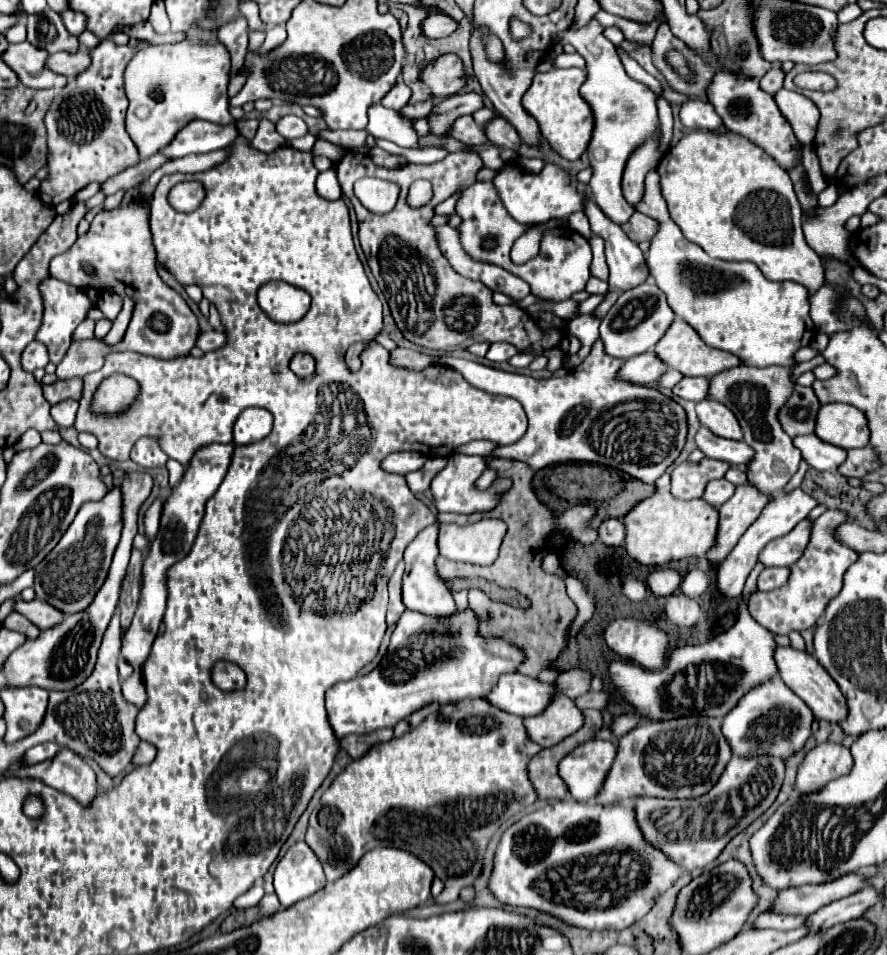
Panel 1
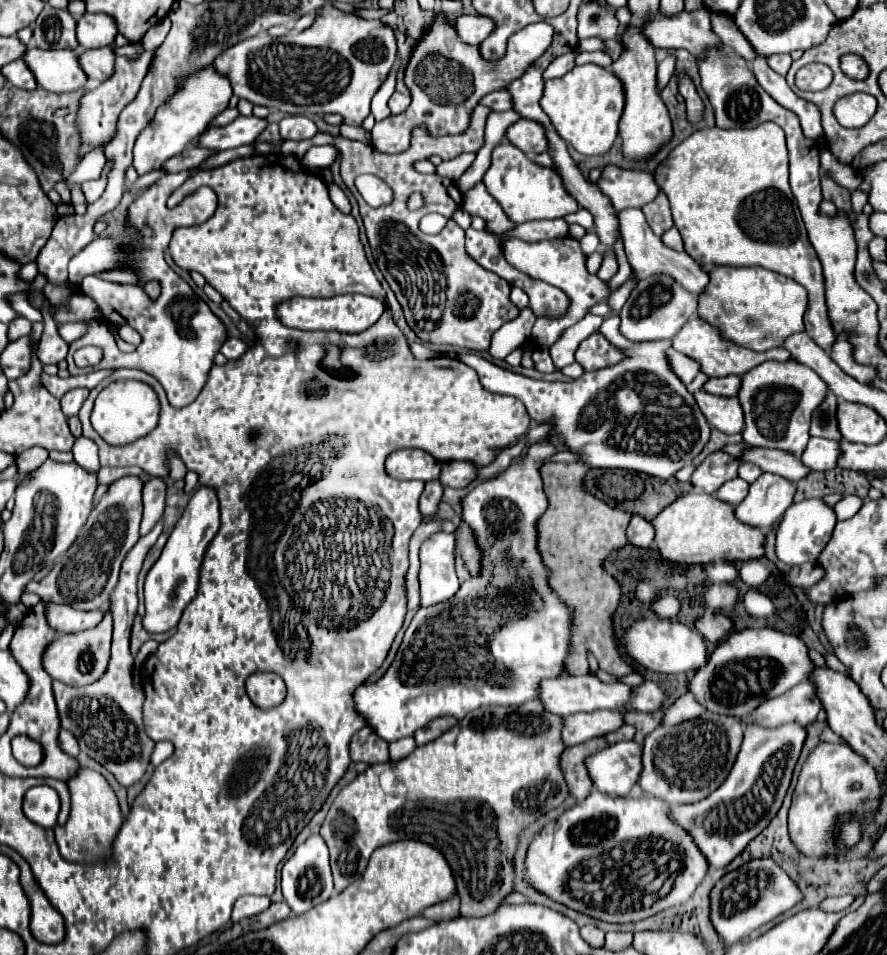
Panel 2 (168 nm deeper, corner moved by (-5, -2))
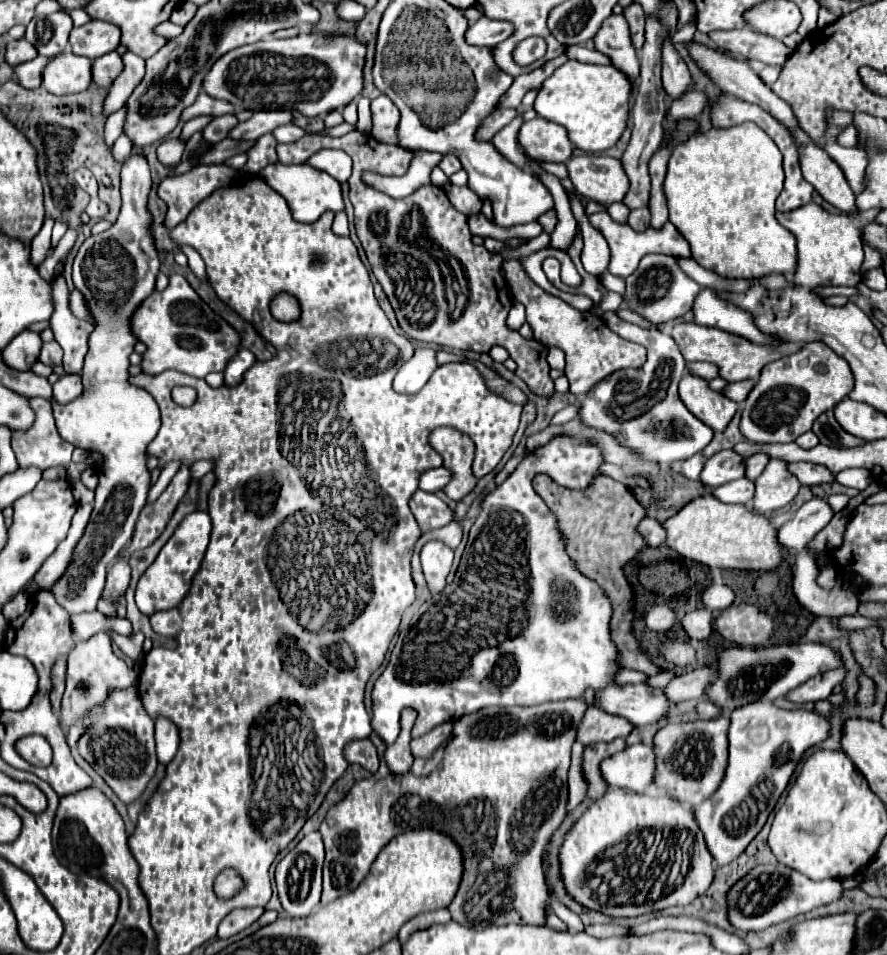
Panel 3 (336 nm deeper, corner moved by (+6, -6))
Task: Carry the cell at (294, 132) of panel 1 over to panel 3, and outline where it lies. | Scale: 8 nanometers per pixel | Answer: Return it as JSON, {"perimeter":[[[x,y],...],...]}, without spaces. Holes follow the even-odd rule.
{"perimeter":[[[286,124],[286,126],[278,126],[274,130],[274,136],[278,142],[296,142],[304,136],[306,132],[302,128],[298,128],[296,124]]]}

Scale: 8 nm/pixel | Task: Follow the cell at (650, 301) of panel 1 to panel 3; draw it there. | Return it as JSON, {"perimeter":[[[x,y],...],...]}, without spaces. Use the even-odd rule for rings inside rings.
{"perimeter":[[[650,254],[644,256],[640,260],[640,266],[634,270],[634,274],[626,278],[626,304],[630,310],[642,314],[650,322],[660,324],[684,316],[692,308],[694,298],[698,296],[700,290],[702,286],[680,270],[678,258],[664,254]]]}

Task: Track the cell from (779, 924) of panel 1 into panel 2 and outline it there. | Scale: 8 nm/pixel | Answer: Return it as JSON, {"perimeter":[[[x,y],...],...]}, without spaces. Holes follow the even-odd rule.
{"perimeter":[[[847,894],[847,896],[831,896],[831,898],[825,898],[817,908],[819,908],[819,910],[825,910],[825,912],[841,912],[841,910],[845,910],[853,900],[855,900],[855,896],[851,896],[851,894]]]}

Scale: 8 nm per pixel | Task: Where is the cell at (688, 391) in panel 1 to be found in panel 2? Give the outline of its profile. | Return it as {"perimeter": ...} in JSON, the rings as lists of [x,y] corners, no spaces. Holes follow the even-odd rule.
{"perimeter":[[[725,376],[725,378],[709,378],[703,386],[707,394],[717,394],[717,396],[735,396],[739,388],[741,376]]]}

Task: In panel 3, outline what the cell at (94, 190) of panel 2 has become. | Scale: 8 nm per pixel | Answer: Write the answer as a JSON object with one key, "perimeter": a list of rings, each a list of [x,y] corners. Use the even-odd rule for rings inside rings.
{"perimeter":[[[126,106],[108,116],[108,122],[106,122],[106,128],[104,128],[104,138],[106,138],[108,146],[112,146],[116,142],[116,138],[122,134],[124,120],[126,120]]]}

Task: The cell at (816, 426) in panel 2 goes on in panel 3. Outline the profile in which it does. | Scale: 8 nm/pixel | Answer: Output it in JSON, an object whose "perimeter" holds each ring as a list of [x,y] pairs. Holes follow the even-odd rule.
{"perimeter":[[[824,412],[816,422],[814,422],[814,428],[812,428],[814,434],[818,434],[820,442],[826,444],[826,446],[834,446],[834,448],[856,448],[856,446],[862,446],[866,444],[866,440],[862,438],[856,438],[856,436],[850,436],[834,418],[834,412]]]}

